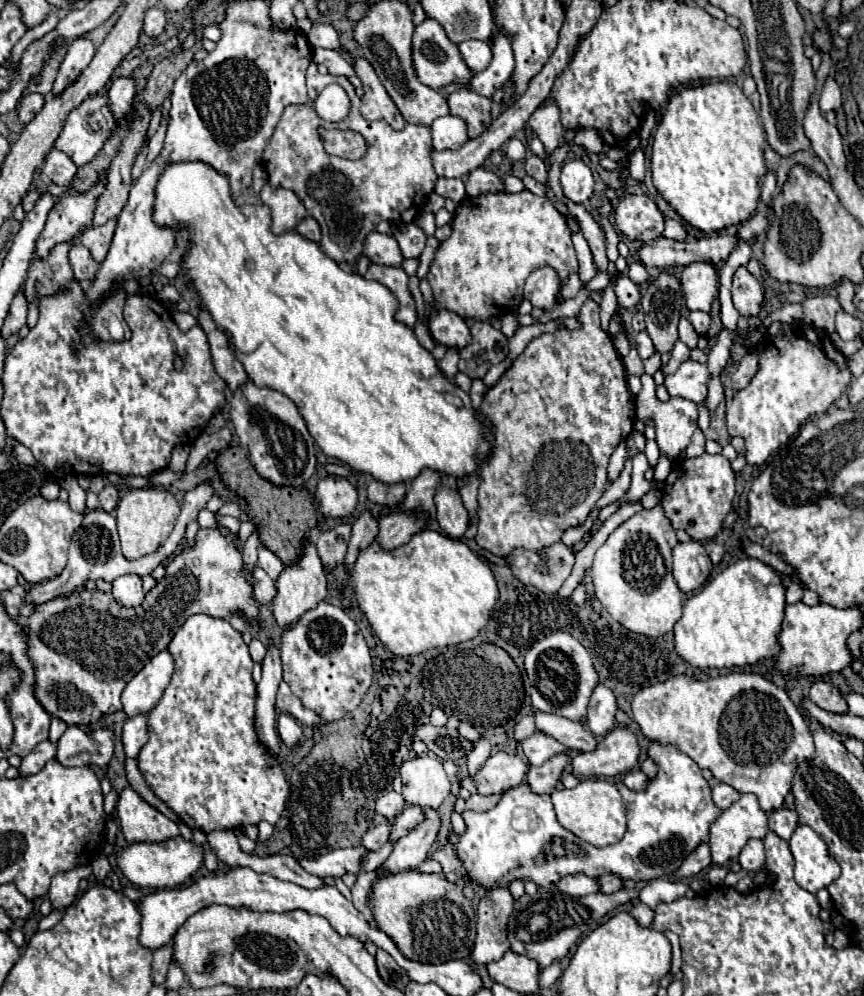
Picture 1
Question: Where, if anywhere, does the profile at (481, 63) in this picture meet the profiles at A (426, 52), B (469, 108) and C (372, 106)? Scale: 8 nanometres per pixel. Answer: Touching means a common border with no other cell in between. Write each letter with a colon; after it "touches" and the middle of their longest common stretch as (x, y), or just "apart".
A: touches (463, 60)
B: apart
C: apart

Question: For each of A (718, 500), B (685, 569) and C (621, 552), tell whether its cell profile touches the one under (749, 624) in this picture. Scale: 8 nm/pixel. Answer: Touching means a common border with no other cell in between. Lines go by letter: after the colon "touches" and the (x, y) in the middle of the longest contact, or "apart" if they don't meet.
A: apart
B: touches (699, 589)
C: touches (680, 616)

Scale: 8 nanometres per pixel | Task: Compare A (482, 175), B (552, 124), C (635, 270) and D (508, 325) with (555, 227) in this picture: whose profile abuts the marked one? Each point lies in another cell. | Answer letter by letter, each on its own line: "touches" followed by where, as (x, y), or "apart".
A: touches (484, 192)
B: apart
C: apart
D: touches (508, 312)

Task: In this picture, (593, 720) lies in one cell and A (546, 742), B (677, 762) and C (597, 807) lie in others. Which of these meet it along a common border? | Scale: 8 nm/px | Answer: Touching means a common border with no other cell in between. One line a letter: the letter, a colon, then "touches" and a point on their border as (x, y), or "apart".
A: apart
B: apart
C: apart

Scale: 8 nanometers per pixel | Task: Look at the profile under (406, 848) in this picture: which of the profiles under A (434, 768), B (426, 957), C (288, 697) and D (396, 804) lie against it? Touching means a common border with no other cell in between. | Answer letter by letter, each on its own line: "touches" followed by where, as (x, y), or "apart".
A: touches (430, 807)
B: touches (394, 873)
C: apart
D: apart

